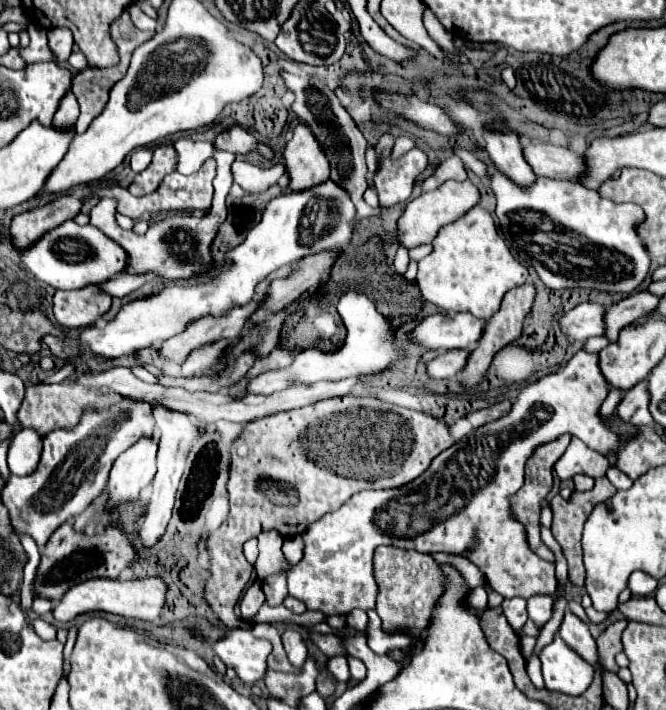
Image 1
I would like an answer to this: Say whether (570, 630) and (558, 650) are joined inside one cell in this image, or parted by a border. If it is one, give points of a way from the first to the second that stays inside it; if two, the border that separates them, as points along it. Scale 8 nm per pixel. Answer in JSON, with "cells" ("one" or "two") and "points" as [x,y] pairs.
{"cells":"two","points":[[558,633],[576,653],[580,654],[580,657],[583,657],[590,665],[596,667]]}

